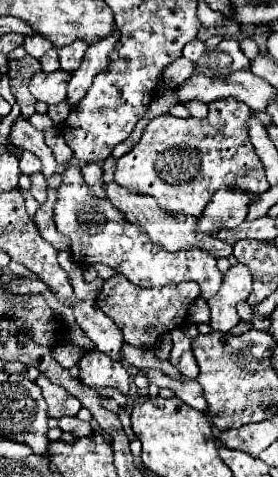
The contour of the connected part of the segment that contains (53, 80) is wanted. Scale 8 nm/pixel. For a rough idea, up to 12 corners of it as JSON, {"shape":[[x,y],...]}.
{"shape":[[37,72],[29,92],[47,104],[65,100],[67,74]]}

